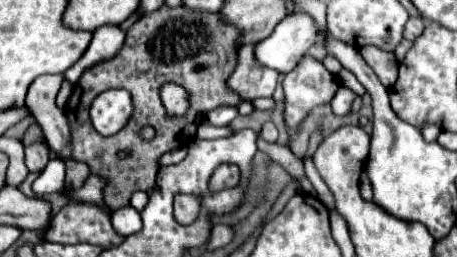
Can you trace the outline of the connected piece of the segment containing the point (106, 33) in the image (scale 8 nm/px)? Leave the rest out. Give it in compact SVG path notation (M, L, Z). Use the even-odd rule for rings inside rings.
M103 25L101 29L95 29L89 49L71 69L65 71L65 79L71 85L75 85L89 67L115 57L121 51L123 41L125 41L125 31L119 25Z

